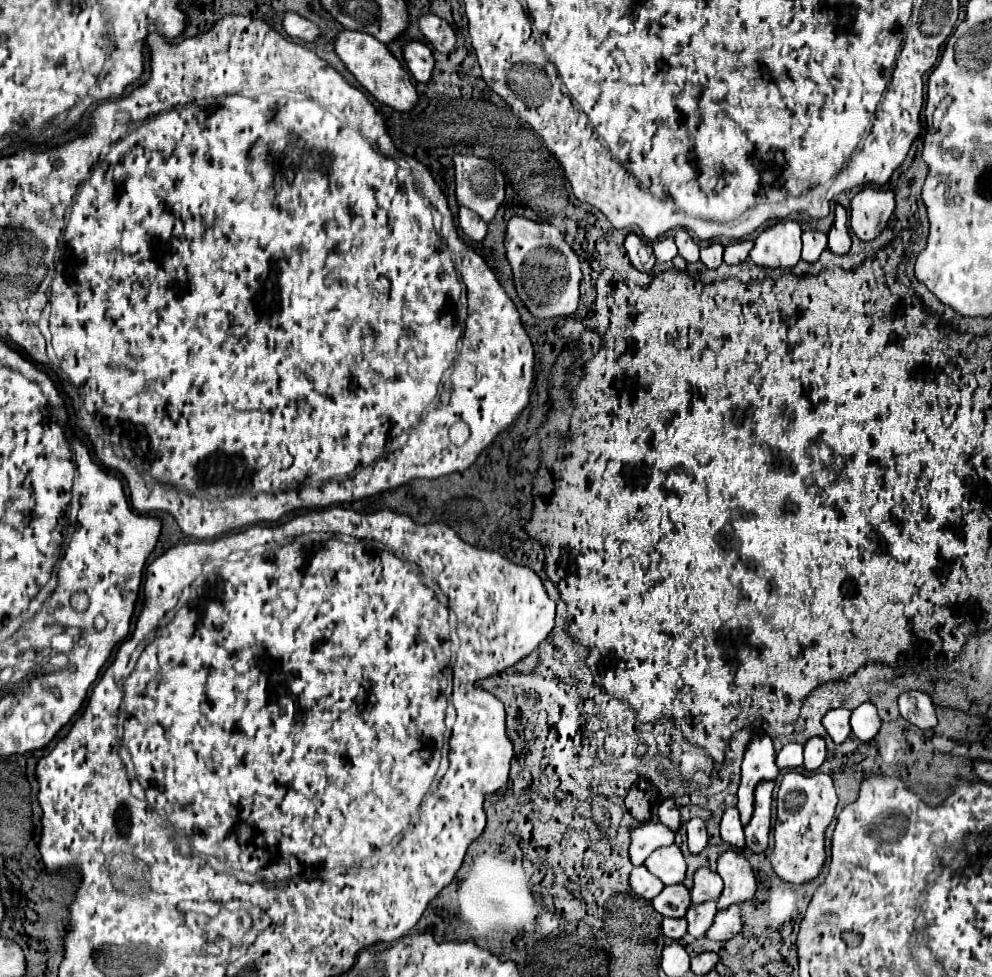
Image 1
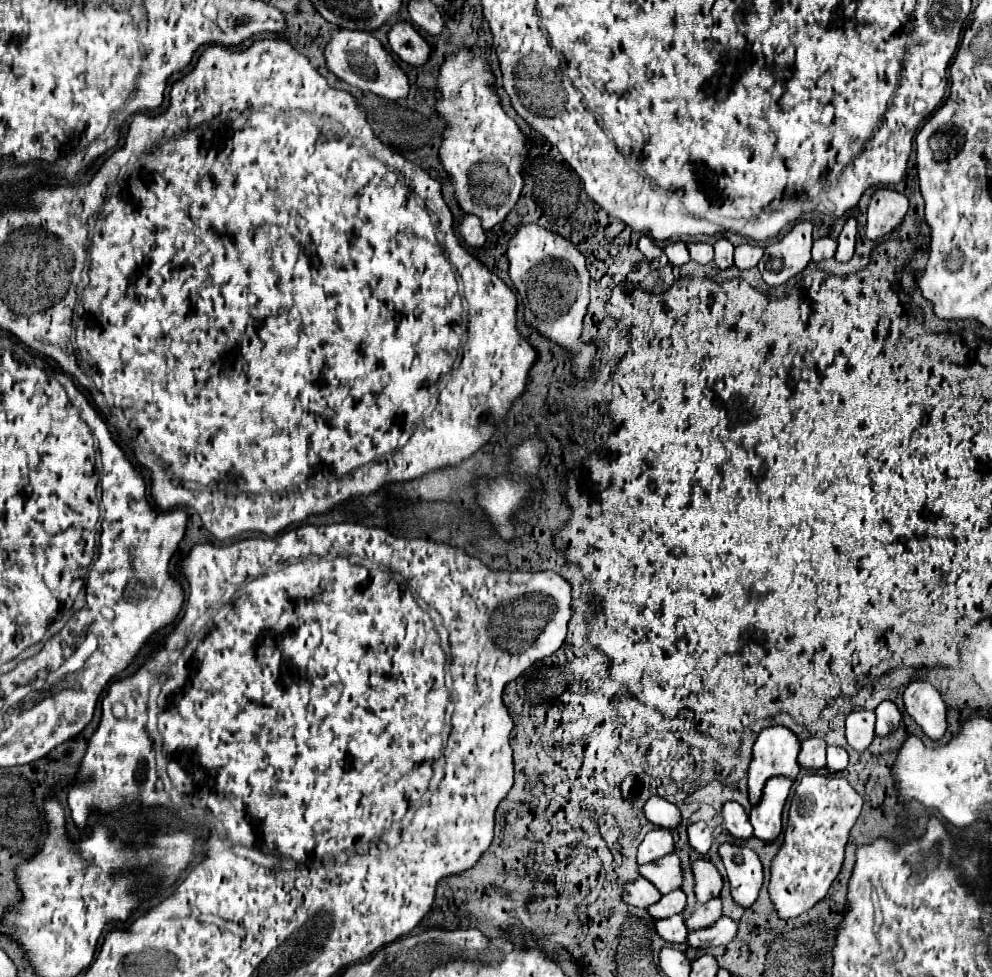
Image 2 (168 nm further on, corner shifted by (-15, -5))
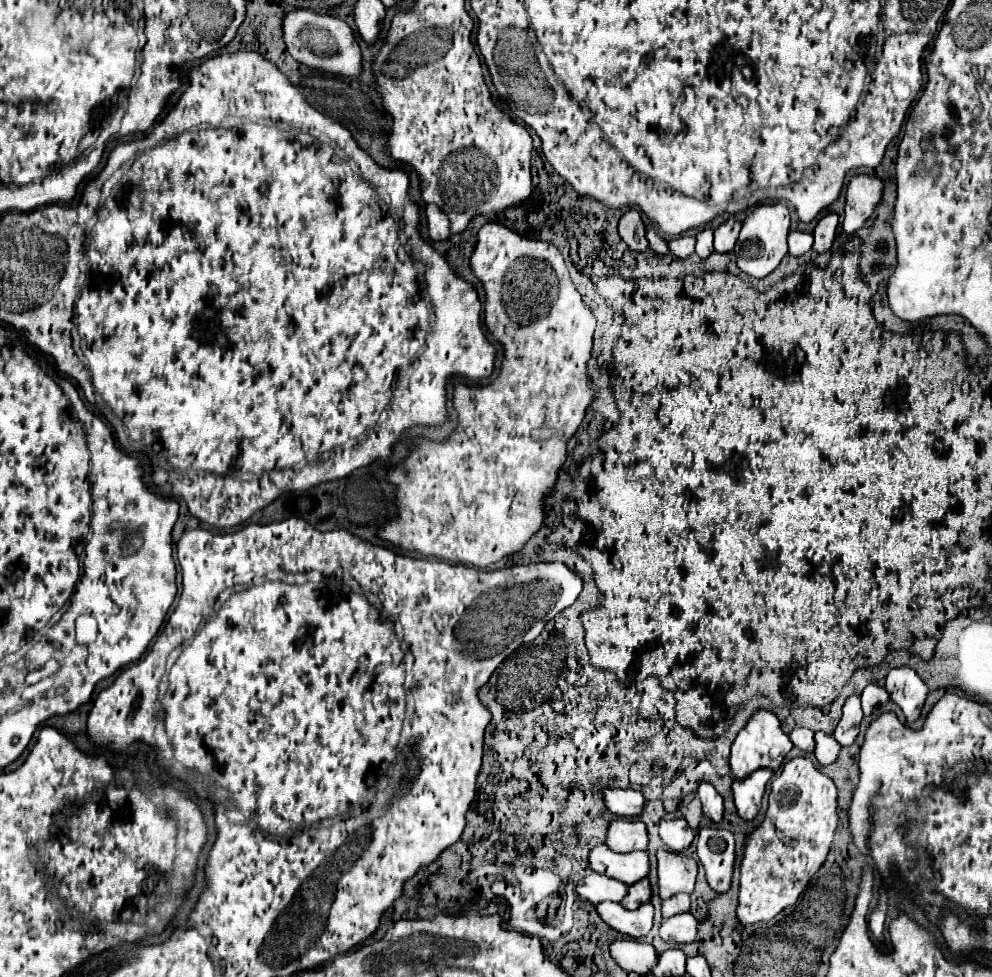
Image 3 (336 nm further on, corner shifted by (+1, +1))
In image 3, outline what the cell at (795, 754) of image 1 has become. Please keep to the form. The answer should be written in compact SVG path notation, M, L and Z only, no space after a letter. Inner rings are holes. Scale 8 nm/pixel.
M794 728L790 734L790 740L796 748L800 748L802 752L810 754L814 750L814 732L808 728Z

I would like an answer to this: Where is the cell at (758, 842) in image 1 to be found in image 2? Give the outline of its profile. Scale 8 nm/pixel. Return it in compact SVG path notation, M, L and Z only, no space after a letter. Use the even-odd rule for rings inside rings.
M774 776L766 782L762 790L762 798L752 806L750 824L754 826L754 836L772 842L778 838L782 830L782 810L790 792L792 780L786 776Z

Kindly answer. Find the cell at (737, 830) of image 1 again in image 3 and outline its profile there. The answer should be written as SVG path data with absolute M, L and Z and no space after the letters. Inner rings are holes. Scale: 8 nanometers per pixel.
M702 782L698 786L698 796L700 796L700 802L702 802L702 812L706 818L710 818L712 822L722 822L724 818L724 802L722 802L722 796L716 792L716 788L708 782Z

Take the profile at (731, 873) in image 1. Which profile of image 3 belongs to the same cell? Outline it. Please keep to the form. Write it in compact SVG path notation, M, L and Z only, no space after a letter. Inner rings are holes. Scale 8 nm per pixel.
M700 828L696 842L698 860L706 868L706 880L712 890L718 894L730 890L736 852L734 852L734 836L724 828Z

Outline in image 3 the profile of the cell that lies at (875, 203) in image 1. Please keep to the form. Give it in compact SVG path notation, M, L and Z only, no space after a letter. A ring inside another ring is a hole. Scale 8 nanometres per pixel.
M866 174L854 176L846 190L846 216L842 222L842 230L846 234L854 234L856 230L860 230L882 202L882 194L884 184L880 178Z

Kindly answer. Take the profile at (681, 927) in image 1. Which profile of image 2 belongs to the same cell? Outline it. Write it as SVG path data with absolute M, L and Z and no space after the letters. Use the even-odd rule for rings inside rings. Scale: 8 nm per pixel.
M680 914L664 918L664 920L656 920L654 922L654 930L656 930L656 934L662 940L672 942L672 944L682 944L684 936L688 932L688 928L686 928L686 924L684 924L684 920L682 920Z

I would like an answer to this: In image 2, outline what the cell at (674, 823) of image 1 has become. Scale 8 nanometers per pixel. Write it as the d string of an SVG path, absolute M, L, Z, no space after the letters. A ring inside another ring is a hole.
M650 796L648 802L644 804L644 816L648 822L660 826L660 828L674 828L680 824L680 810L672 802L660 798L660 796Z

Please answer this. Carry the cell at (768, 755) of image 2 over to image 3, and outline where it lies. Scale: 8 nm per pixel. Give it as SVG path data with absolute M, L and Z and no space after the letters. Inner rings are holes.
M758 710L748 720L748 724L738 732L736 740L732 742L732 754L730 754L732 776L736 780L744 780L746 776L750 776L754 770L760 770L760 768L770 768L776 772L782 766L782 762L790 750L792 750L792 742L782 732L778 718L768 710Z

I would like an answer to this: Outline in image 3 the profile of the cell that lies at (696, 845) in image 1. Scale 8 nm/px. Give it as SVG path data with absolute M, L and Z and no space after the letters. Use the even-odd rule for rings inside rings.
M684 818L662 820L660 822L660 838L664 840L664 844L670 850L682 852L682 850L686 850L692 844L694 830L688 826L688 822Z

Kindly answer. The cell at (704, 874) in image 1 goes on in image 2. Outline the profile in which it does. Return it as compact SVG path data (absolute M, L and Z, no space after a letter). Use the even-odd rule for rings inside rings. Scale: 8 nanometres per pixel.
M698 858L692 862L692 874L694 874L694 894L696 902L708 902L716 898L722 890L722 876L716 870L716 866L704 858Z

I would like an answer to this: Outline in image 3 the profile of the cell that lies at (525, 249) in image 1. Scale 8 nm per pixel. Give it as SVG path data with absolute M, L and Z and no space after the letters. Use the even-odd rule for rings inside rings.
M488 222L478 232L472 270L486 290L486 328L504 344L502 372L488 388L458 386L454 408L460 426L452 438L444 444L420 440L414 452L390 472L390 482L396 484L400 514L382 526L378 536L404 550L418 550L424 556L486 568L522 550L528 538L542 526L542 498L556 484L558 470L566 460L566 442L582 424L586 408L594 398L588 386L586 362L592 350L596 320L582 304L568 276L566 262L552 242L532 240L498 222Z

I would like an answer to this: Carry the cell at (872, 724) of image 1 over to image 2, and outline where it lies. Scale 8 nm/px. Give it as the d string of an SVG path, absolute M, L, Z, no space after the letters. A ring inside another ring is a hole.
M884 700L874 712L876 712L876 734L878 736L888 736L890 732L898 728L902 720L902 714L892 700Z

